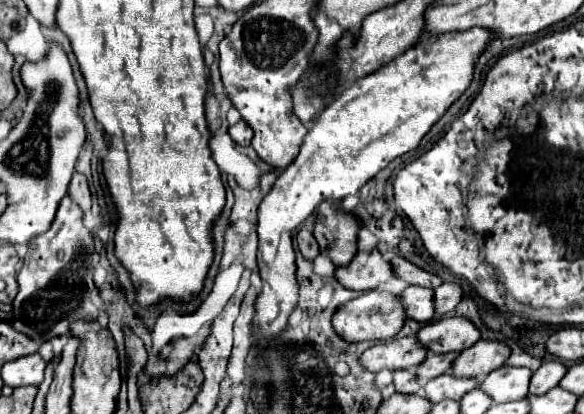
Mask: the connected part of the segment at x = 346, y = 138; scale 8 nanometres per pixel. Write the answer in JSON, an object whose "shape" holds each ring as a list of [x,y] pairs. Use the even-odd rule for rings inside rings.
{"shape":[[[473,27],[469,31],[455,31],[445,35],[429,35],[423,37],[421,43],[409,47],[385,67],[345,85],[337,97],[325,107],[319,115],[313,129],[305,135],[299,155],[293,163],[279,175],[273,189],[265,195],[259,205],[257,217],[257,235],[259,235],[259,271],[263,289],[255,301],[255,319],[253,325],[259,329],[257,339],[267,341],[277,331],[287,327],[287,319],[291,311],[297,307],[297,279],[295,279],[295,251],[291,245],[291,229],[299,227],[313,211],[317,211],[319,203],[325,199],[339,201],[345,195],[357,193],[371,177],[375,177],[383,167],[387,167],[395,157],[405,155],[407,151],[415,149],[423,135],[431,129],[431,125],[457,101],[465,89],[473,81],[475,63],[487,49],[487,45],[495,39],[495,33],[489,29]]]}

